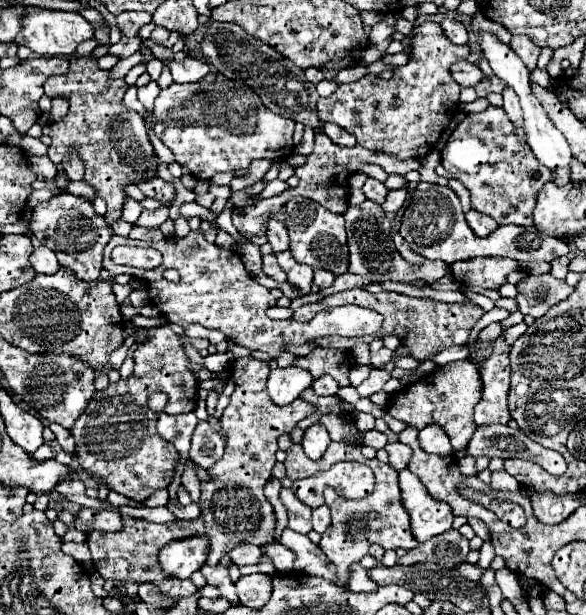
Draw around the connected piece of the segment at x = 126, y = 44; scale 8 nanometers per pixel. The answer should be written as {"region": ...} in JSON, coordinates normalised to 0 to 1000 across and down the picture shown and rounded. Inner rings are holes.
{"region":[[[208,59],[208,65],[195,75],[188,75],[188,88],[198,88],[201,94],[218,94],[225,91],[232,81],[239,81],[239,72],[242,72],[242,62],[239,59]]]}

